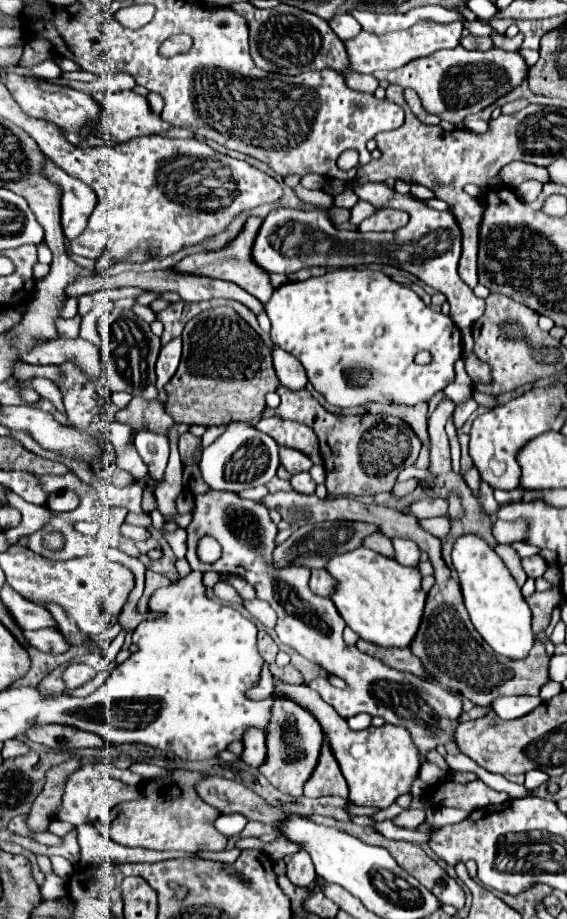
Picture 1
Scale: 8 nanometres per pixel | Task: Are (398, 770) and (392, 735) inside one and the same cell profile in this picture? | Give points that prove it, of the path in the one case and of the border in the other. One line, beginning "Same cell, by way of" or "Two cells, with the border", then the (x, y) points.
Same cell, by way of (402, 751)

